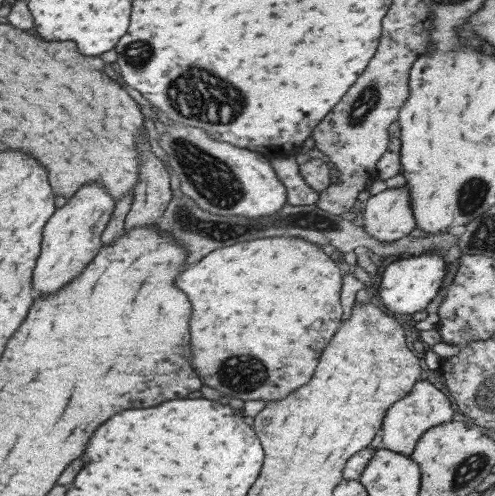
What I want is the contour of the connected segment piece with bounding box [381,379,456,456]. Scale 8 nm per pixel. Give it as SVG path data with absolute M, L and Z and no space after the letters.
M419 379L404 398L394 402L386 410L382 425L381 446L392 450L392 452L410 456L422 434L429 428L451 421L453 418L456 418L456 416L454 416L454 410L450 405L448 396L436 386L430 384L428 380Z

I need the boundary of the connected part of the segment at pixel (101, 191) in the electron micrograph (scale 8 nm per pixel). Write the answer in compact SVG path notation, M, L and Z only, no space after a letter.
M92 182L82 186L66 206L58 208L50 222L44 226L44 238L42 238L42 254L38 256L38 264L34 270L34 288L44 294L52 294L52 290L58 290L66 286L76 274L84 270L84 266L98 254L102 242L100 236L112 216L114 210L114 198L108 194L106 188Z

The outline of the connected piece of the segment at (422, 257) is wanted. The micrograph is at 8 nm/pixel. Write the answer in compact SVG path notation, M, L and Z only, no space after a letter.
M424 252L418 256L401 259L387 266L382 266L379 272L376 290L380 294L383 305L392 313L414 315L426 310L429 303L435 298L445 280L446 262L444 253Z

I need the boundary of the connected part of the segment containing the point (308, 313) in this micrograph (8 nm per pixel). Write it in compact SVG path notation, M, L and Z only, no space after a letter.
M299 237L284 238L260 238L260 240L252 240L252 242L242 242L242 244L234 244L234 246L222 246L214 252L210 252L208 256L204 256L198 264L194 264L192 268L184 270L178 280L176 286L188 294L190 302L192 302L192 320L190 320L190 330L192 330L192 366L196 368L196 372L200 374L200 378L204 380L206 386L212 386L223 395L246 400L278 400L284 398L289 392L296 390L298 387L308 383L314 375L316 364L318 364L318 356L324 350L324 346L328 344L328 340L334 336L334 332L341 325L343 309L340 301L340 292L342 290L343 276L340 273L336 260L332 256L328 256L323 252L320 245L310 243Z

